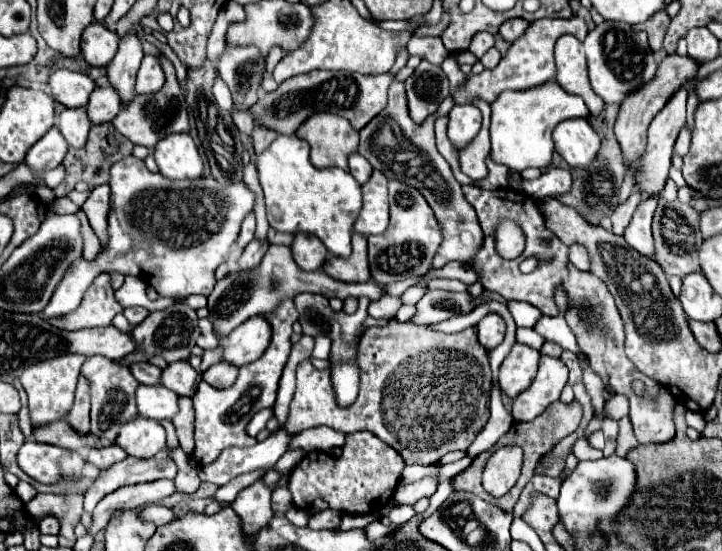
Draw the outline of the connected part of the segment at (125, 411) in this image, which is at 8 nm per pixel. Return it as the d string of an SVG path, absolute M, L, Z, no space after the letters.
M89 357L81 373L85 379L89 379L89 395L91 395L91 435L97 435L99 439L105 441L115 441L119 427L133 419L137 415L137 405L135 405L135 389L139 381L131 375L129 367L115 363L105 357Z

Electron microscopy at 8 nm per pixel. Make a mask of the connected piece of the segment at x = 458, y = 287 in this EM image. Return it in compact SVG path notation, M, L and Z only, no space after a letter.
M433 279L429 289L443 289L443 291L467 291L467 285L457 279Z

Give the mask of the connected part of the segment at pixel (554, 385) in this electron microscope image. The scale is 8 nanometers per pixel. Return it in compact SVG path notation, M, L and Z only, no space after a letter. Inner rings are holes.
M541 355L537 377L513 401L513 419L533 421L537 415L541 415L545 407L559 399L561 389L567 383L567 373L569 371L561 359Z

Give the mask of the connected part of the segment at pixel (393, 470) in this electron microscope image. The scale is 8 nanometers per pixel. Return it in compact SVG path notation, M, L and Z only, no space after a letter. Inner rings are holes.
M357 431L347 435L341 457L333 457L323 451L307 453L301 463L289 475L289 491L293 503L299 509L309 509L315 499L325 499L331 509L341 513L379 513L385 507L399 483L399 475L405 463L397 451L387 447L369 431Z

